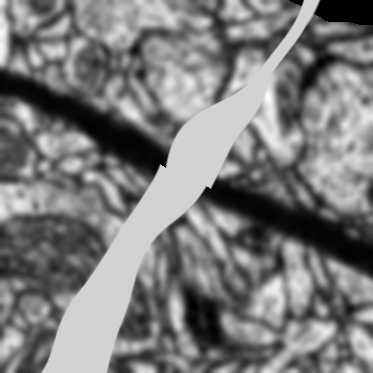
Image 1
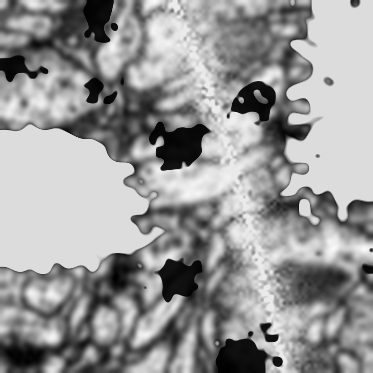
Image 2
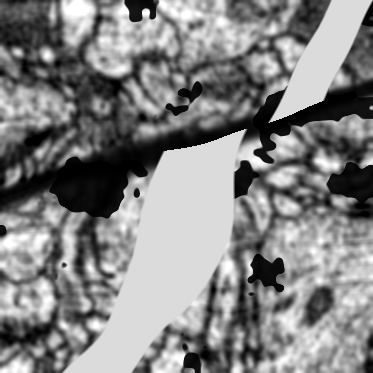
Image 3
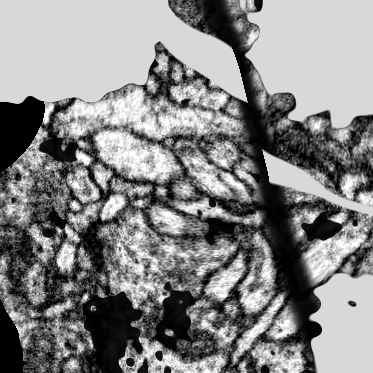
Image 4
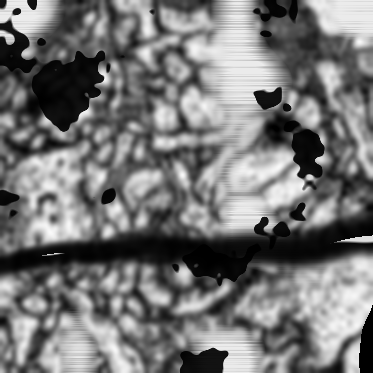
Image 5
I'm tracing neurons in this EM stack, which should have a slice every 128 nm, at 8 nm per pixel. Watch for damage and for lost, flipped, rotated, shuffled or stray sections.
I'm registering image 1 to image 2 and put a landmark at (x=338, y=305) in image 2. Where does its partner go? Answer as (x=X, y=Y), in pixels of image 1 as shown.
(x=20, y=279)

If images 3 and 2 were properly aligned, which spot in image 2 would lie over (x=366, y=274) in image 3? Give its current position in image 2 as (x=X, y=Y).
(x=301, y=273)

